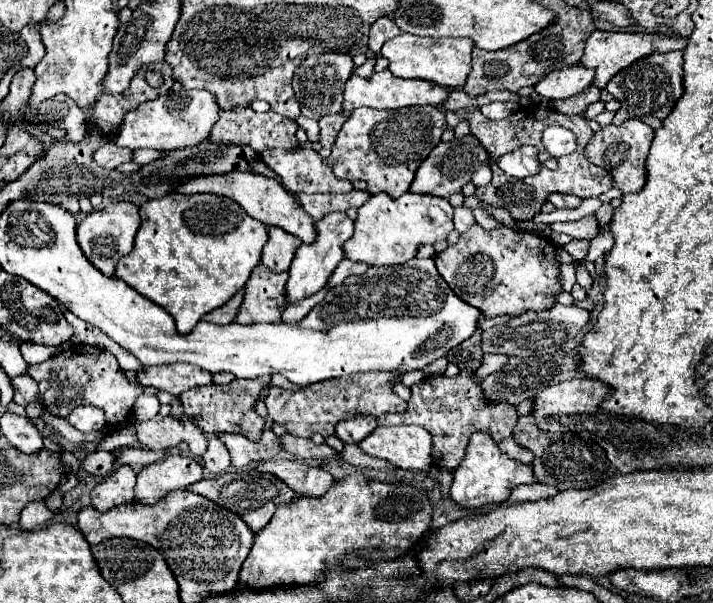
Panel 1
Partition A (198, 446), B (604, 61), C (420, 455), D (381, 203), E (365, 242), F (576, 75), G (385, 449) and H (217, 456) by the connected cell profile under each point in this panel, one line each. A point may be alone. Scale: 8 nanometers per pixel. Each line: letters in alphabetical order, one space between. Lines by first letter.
A
B
C G
D E
F
H

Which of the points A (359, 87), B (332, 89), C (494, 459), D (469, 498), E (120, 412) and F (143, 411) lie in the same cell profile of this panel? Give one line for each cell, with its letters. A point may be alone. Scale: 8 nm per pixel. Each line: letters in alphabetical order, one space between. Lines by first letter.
A
B
C D
E
F

